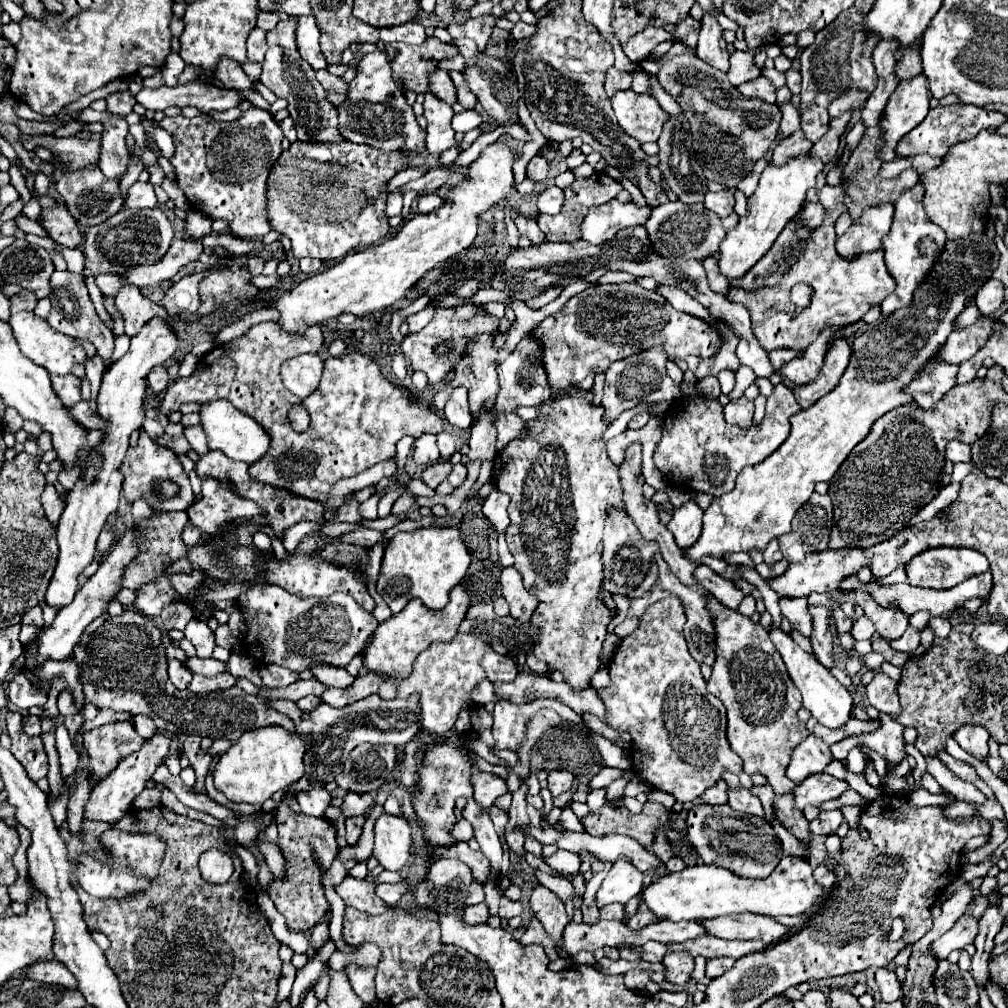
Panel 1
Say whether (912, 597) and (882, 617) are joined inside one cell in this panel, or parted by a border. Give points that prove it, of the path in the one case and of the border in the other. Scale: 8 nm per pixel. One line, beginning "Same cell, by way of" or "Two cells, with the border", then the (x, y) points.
Two cells, with the border (855, 593), (859, 591), (867, 592), (867, 595), (872, 596), (882, 608), (895, 608), (895, 611), (903, 612), (909, 617)

